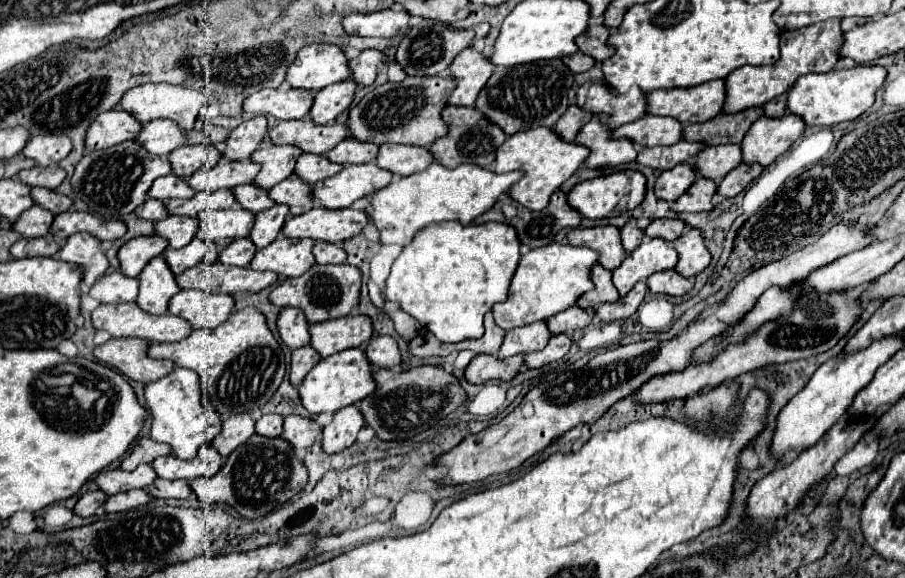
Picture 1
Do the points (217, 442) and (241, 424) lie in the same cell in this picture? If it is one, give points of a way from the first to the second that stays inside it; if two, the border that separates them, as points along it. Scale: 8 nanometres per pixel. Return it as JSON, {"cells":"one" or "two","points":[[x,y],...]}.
{"cells":"one","points":[[221,443],[243,436]]}

